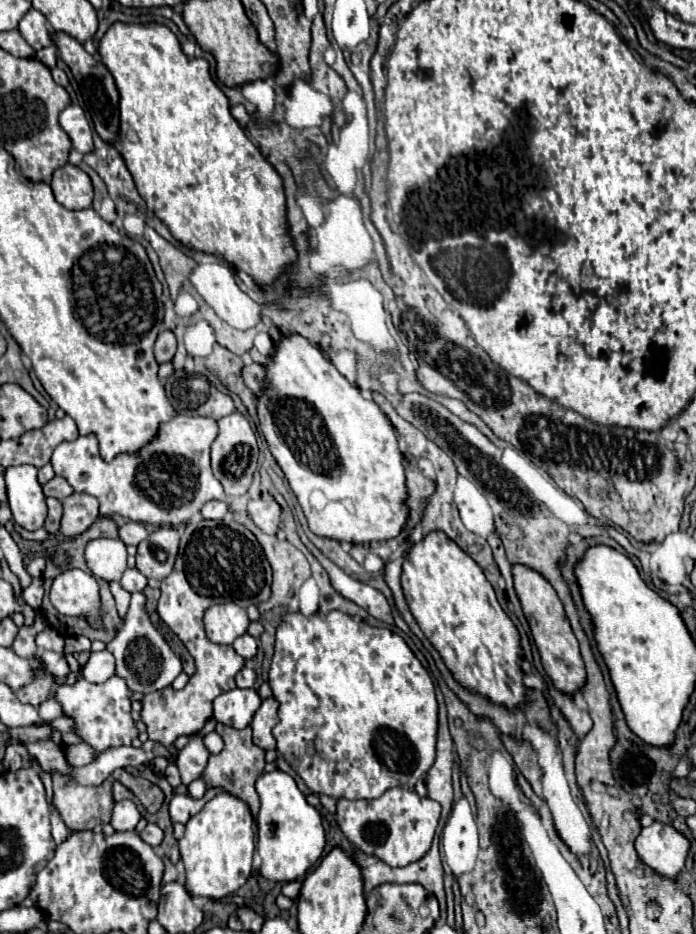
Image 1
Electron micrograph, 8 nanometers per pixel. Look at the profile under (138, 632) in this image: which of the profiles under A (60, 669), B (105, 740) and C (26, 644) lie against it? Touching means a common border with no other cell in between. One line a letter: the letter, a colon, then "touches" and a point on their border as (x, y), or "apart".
A: apart
B: touches (124, 682)
C: apart

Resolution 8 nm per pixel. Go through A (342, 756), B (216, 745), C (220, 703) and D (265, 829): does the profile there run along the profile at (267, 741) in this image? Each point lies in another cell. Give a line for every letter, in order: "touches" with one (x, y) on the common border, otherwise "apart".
A: touches (277, 720)
B: apart
C: touches (254, 713)
D: apart

